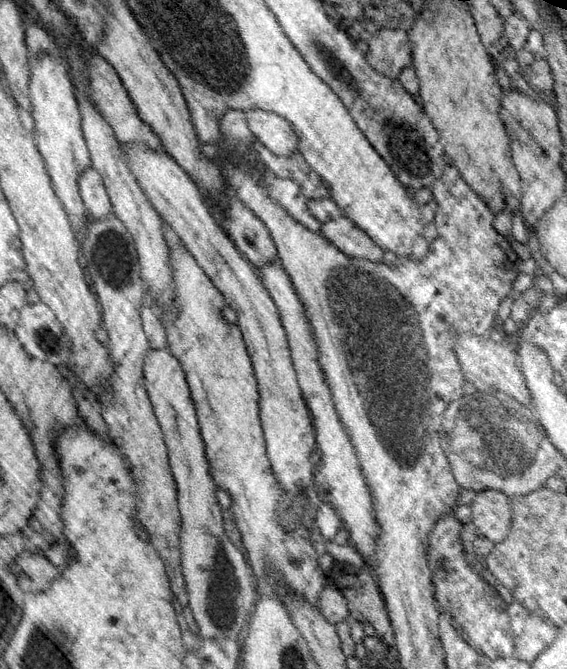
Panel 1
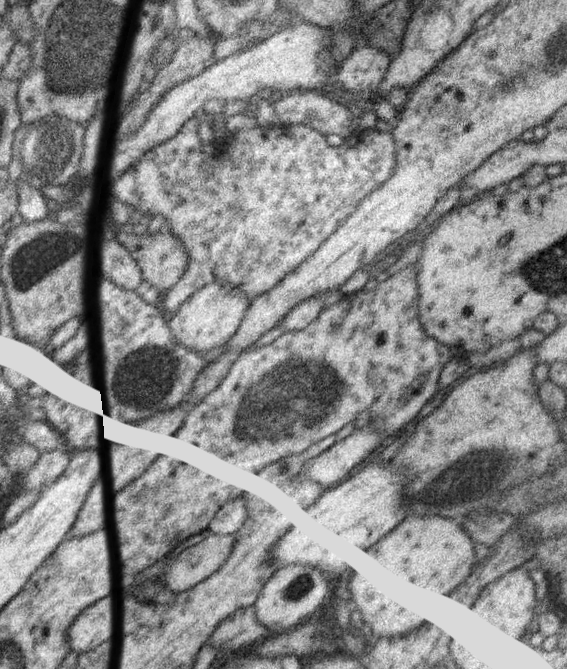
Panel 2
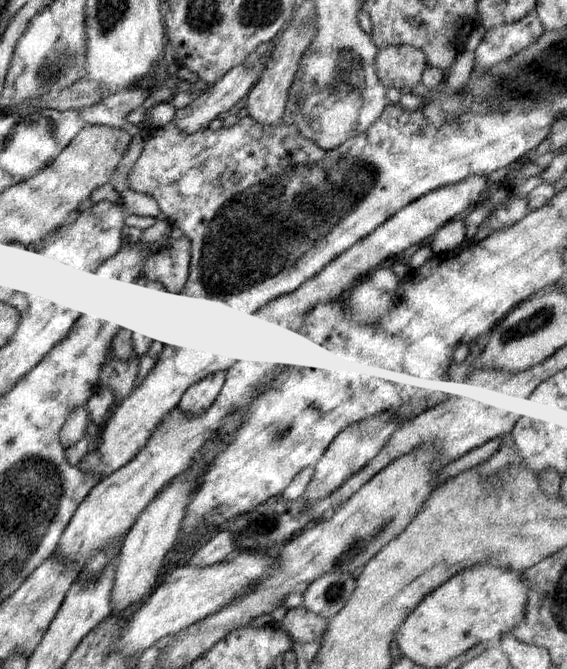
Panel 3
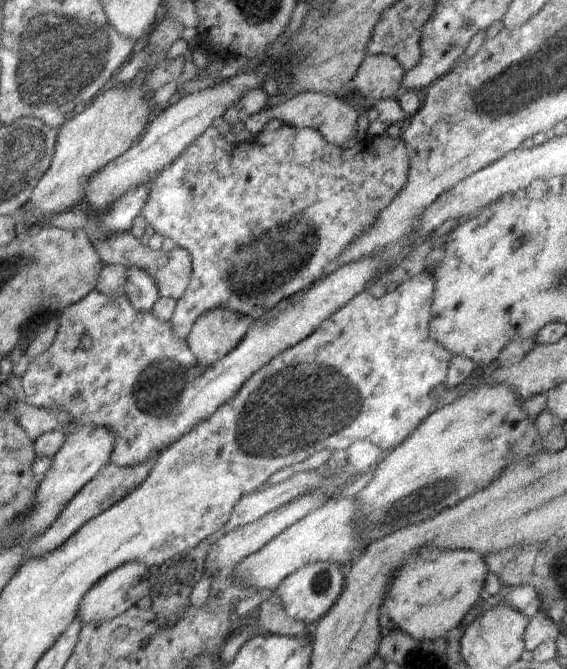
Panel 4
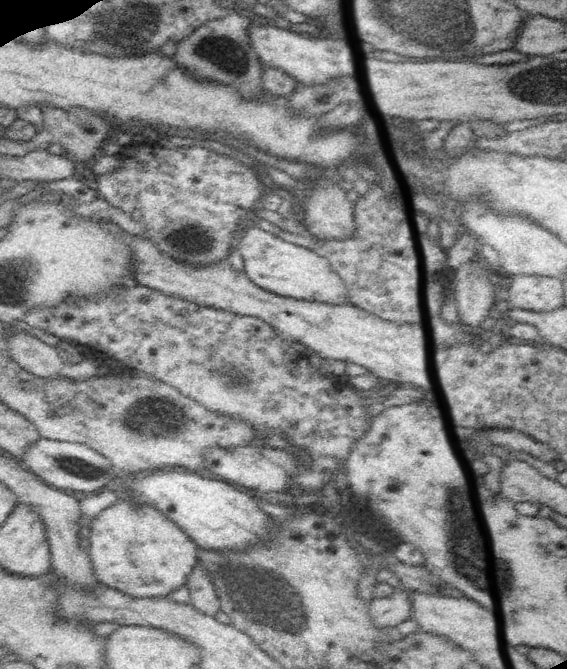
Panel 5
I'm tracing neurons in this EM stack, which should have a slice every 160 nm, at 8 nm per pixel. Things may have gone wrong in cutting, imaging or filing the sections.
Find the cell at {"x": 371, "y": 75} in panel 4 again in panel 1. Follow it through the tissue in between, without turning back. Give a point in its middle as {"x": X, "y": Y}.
{"x": 491, "y": 509}

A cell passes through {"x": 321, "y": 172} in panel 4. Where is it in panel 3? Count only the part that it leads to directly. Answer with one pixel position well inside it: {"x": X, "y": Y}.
{"x": 264, "y": 208}

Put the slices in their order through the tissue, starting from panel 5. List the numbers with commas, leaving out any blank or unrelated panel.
5, 2, 4, 3, 1

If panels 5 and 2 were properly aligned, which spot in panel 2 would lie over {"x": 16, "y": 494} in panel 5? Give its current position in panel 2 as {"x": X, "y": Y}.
{"x": 284, "y": 656}

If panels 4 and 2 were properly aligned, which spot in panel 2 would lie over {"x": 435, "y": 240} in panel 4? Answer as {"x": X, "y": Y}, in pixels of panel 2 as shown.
{"x": 434, "y": 226}

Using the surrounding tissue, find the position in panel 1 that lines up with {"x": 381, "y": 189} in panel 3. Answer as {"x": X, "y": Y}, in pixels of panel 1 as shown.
{"x": 384, "y": 459}

